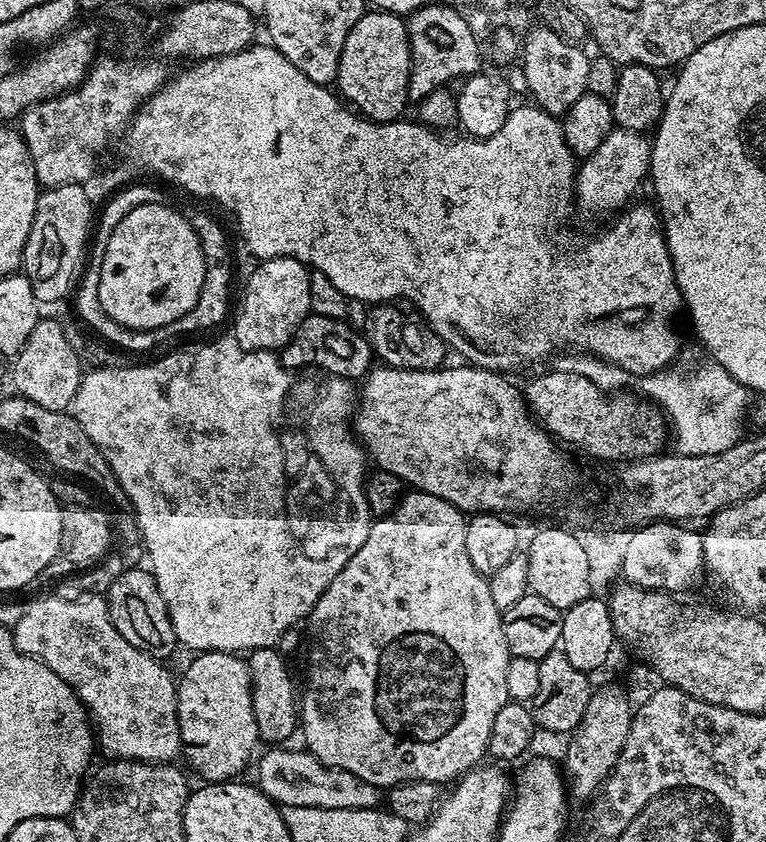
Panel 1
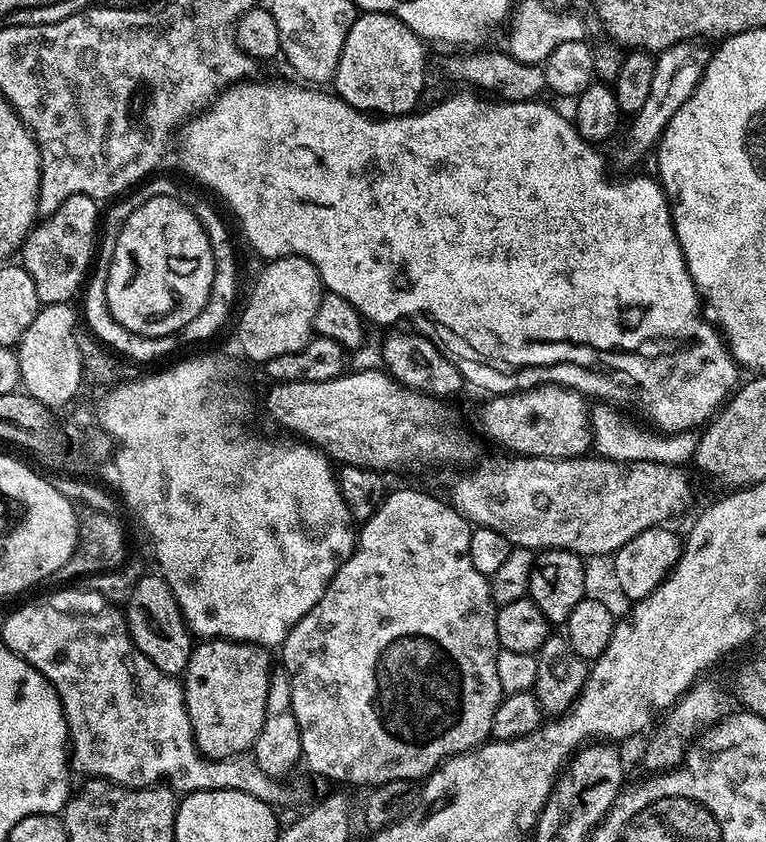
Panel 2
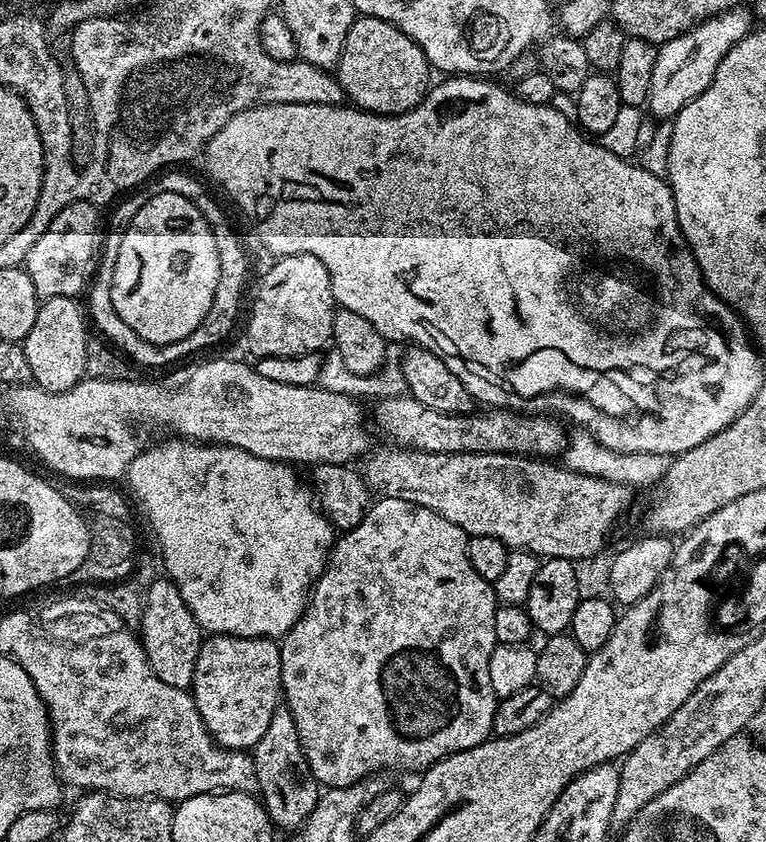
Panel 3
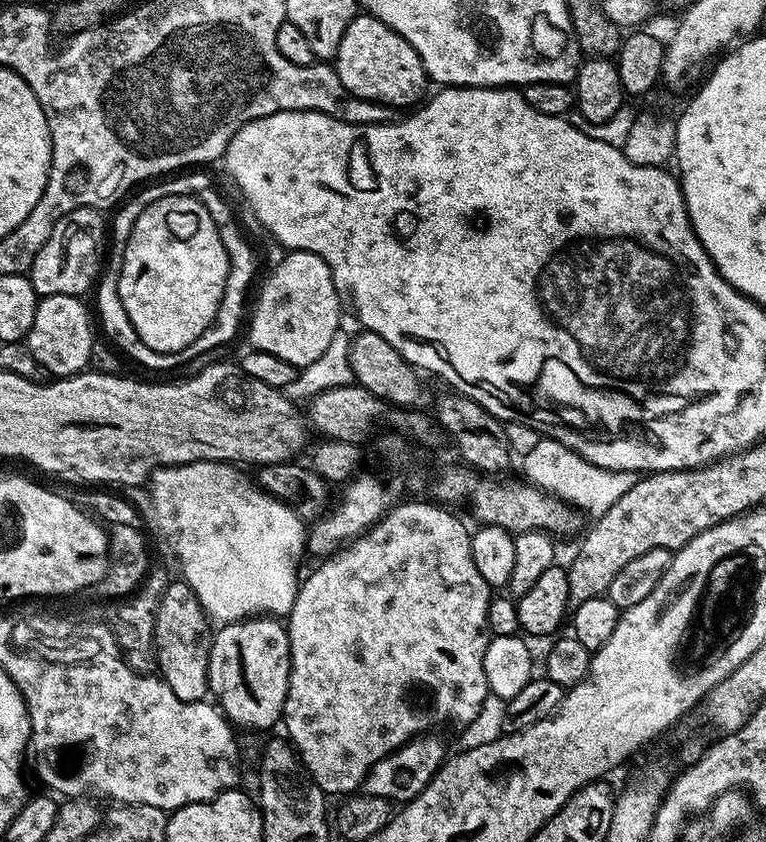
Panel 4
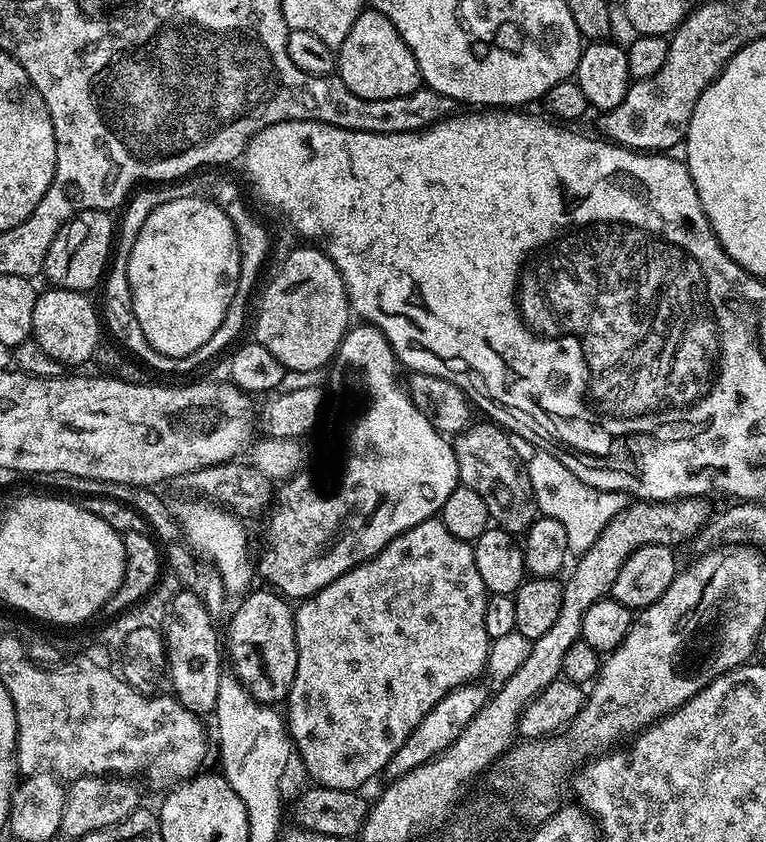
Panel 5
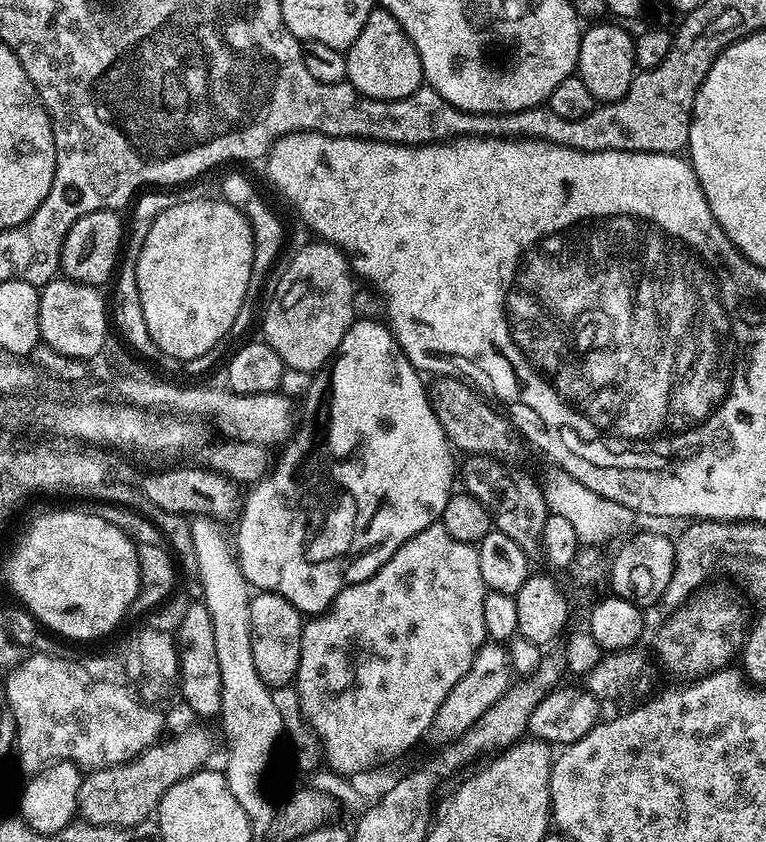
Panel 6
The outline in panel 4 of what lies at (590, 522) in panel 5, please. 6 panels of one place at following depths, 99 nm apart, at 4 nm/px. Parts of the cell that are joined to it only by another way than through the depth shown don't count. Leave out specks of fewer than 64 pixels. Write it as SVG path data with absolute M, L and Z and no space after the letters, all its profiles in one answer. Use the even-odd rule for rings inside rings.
M540 438L537 441L524 456L523 479L535 488L557 496L581 513L589 512L589 517L595 518L610 510L610 506L614 506L614 502L618 502L618 498L622 498L622 494L626 494L626 490L636 484L638 476L635 472L615 472L599 468L562 446L557 440Z

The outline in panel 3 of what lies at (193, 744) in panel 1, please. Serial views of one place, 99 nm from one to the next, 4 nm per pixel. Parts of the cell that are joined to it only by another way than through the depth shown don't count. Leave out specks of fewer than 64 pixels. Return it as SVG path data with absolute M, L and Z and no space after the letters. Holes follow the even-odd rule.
M212 634L201 643L190 689L198 714L221 748L251 750L266 734L274 710L281 707L282 658L280 646L267 636Z

